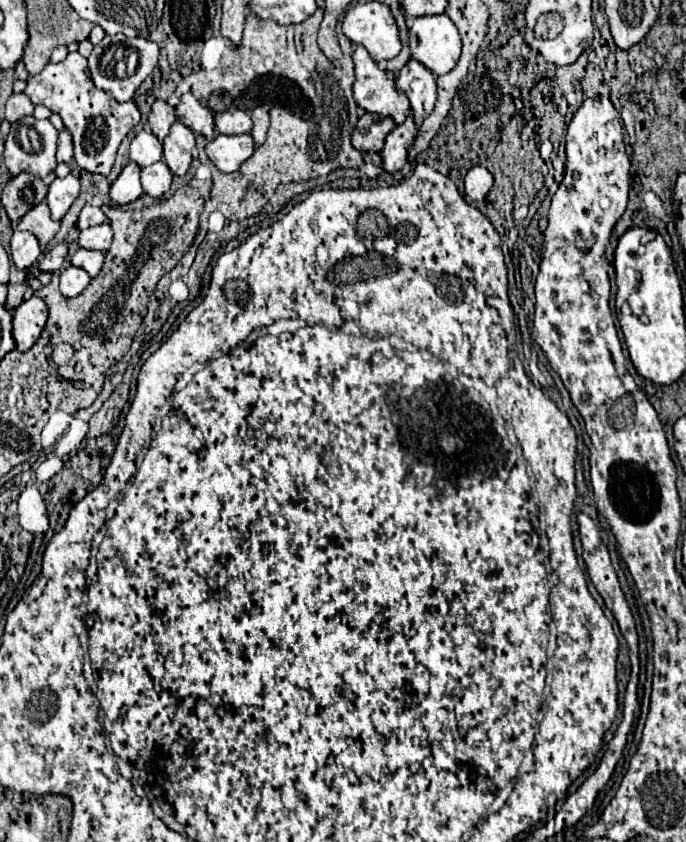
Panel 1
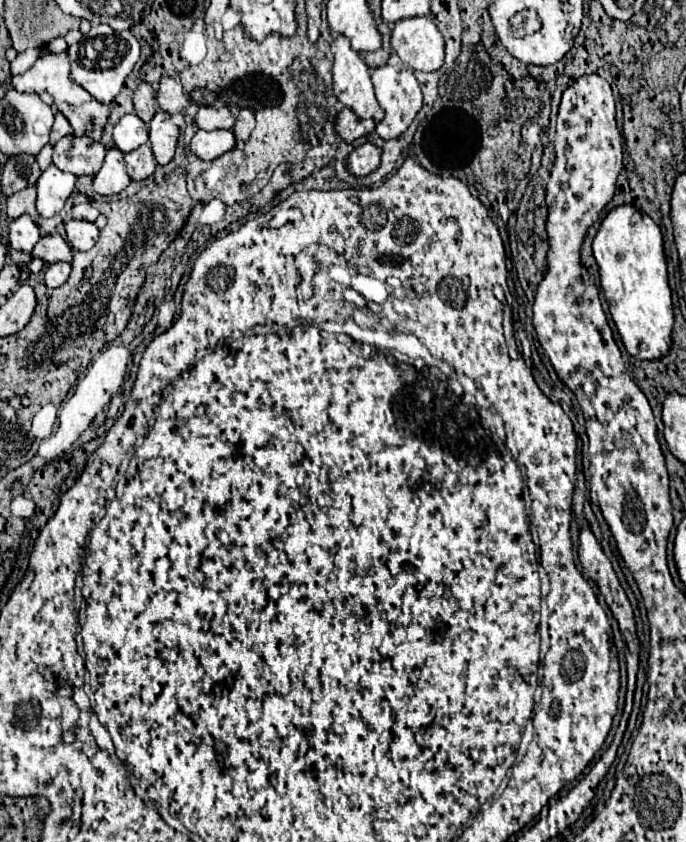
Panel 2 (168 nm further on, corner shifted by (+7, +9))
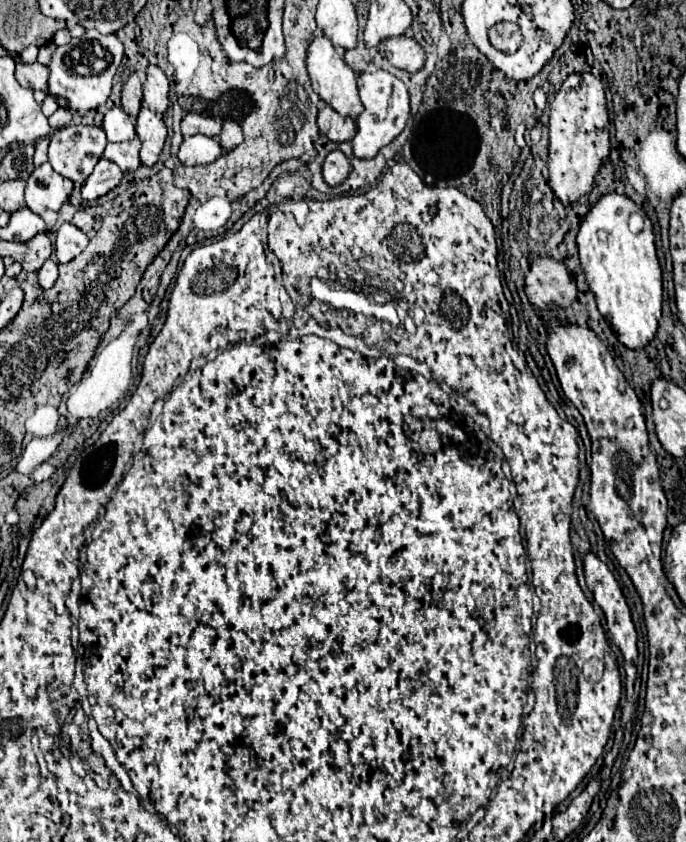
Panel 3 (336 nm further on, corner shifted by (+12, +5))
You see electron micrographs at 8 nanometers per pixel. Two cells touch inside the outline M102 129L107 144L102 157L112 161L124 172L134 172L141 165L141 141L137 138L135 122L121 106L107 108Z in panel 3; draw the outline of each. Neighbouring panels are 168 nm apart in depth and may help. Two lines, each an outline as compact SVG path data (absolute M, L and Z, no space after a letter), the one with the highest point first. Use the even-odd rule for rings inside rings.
M121 106L107 108L102 129L106 133L107 142L121 143L137 138L134 120Z
M134 138L131 141L121 143L107 142L102 157L112 161L124 172L134 172L141 165L140 161L141 141Z

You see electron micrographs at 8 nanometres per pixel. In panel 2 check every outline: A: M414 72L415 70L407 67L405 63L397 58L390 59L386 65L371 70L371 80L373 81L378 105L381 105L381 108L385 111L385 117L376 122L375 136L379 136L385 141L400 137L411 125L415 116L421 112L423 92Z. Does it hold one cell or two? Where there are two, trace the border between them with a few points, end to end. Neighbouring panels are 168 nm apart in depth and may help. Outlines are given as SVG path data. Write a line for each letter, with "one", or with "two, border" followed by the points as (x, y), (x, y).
A: one

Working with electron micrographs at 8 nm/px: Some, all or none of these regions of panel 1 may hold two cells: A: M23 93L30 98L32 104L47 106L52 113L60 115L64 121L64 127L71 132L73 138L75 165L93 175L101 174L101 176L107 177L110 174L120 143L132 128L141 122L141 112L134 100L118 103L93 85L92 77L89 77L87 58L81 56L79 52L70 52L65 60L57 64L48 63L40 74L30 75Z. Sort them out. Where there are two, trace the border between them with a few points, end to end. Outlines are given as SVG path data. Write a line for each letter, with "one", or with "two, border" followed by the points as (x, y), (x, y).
A: one

